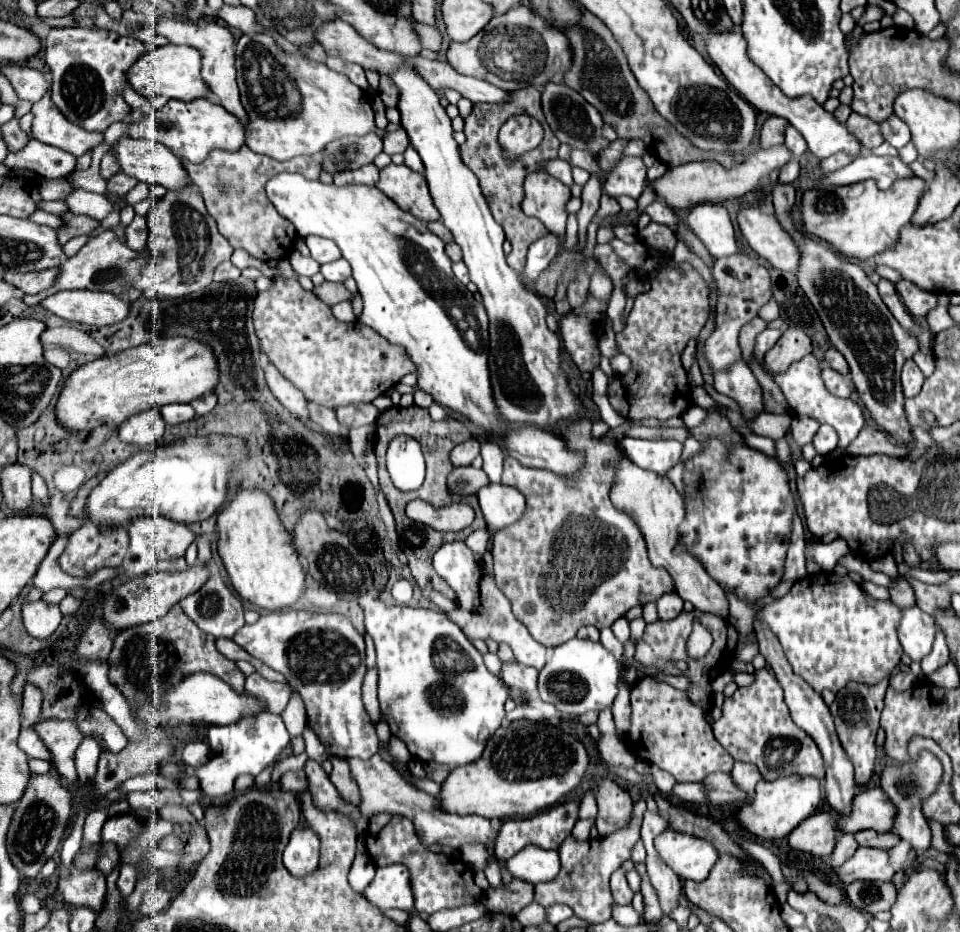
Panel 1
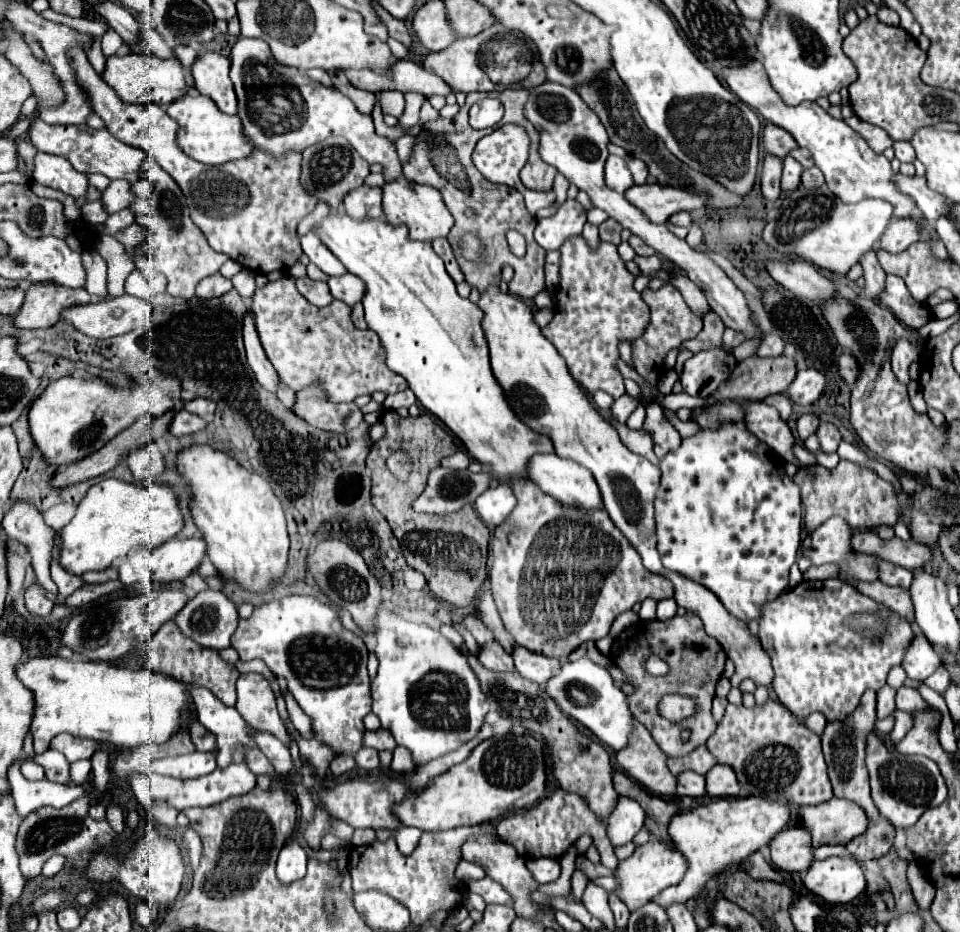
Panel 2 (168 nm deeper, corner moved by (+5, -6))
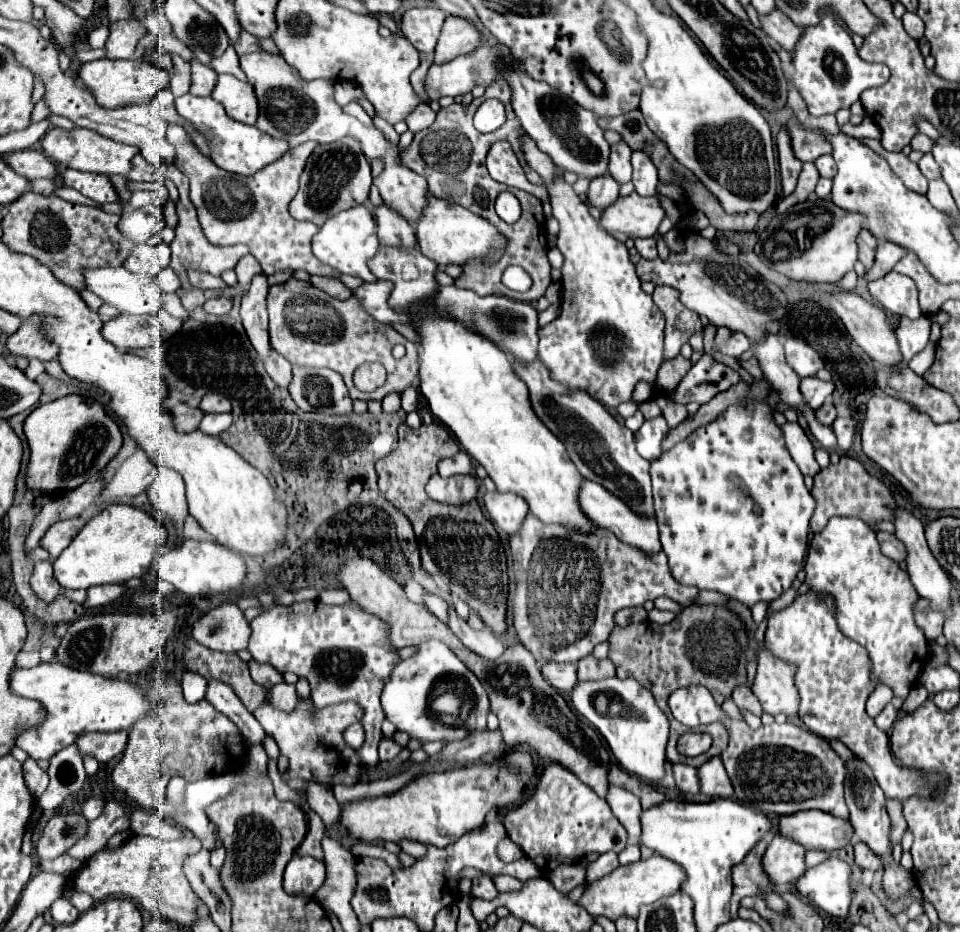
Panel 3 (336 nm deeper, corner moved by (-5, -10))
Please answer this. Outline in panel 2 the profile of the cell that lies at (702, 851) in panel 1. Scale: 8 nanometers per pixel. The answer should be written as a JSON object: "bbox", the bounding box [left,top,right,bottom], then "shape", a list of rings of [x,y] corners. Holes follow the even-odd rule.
{"bbox":[614,840,686,912],"shape":[[[650,840],[644,846],[638,846],[634,854],[622,862],[618,862],[618,868],[614,870],[614,878],[618,880],[618,888],[614,894],[628,906],[630,912],[640,908],[642,904],[650,902],[654,896],[658,896],[664,888],[674,886],[682,880],[686,874],[686,858],[680,852],[674,852],[660,840]]]}

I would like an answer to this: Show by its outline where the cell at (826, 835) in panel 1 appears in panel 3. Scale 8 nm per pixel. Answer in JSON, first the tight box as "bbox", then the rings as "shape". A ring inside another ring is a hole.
{"bbox":[764,834,806,884],"shape":[[[776,834],[764,854],[764,870],[774,884],[794,884],[806,872],[806,850],[798,842]]]}

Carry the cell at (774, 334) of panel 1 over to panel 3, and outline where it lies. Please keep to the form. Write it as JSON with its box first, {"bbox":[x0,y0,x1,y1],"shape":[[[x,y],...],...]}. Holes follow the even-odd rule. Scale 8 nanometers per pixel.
{"bbox":[784,338,824,378],"shape":[[[790,338],[784,344],[786,350],[786,362],[792,366],[792,370],[804,378],[804,376],[812,376],[816,374],[820,368],[824,368],[824,362],[820,360],[820,356],[802,340]]]}

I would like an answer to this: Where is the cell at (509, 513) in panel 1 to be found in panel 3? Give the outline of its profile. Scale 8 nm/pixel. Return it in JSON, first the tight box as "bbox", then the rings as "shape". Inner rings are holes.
{"bbox":[484,494,528,536],"shape":[[[486,494],[484,506],[492,524],[498,526],[498,533],[508,536],[520,528],[524,516],[528,514],[528,504],[518,494]]]}

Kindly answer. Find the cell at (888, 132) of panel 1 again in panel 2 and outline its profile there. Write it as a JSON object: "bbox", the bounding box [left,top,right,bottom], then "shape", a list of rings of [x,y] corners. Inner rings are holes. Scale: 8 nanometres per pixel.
{"bbox":[894,142,916,162],"shape":[[[896,142],[894,144],[894,152],[896,152],[896,158],[900,162],[914,162],[916,156],[914,156],[914,148],[910,142]]]}

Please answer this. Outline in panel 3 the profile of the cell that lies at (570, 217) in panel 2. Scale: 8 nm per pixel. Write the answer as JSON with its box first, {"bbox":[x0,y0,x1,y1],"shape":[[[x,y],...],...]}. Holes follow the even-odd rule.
{"bbox":[586,176,620,210],"shape":[[[612,176],[596,178],[596,180],[590,182],[586,204],[594,206],[598,210],[604,210],[612,202],[618,200],[618,190],[620,190],[620,184],[616,184],[616,180],[612,180]]]}

